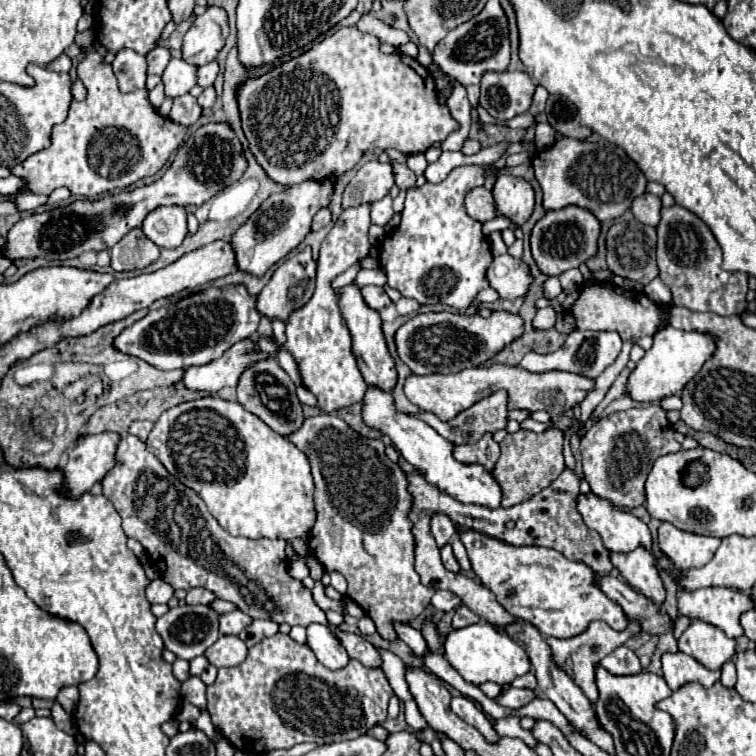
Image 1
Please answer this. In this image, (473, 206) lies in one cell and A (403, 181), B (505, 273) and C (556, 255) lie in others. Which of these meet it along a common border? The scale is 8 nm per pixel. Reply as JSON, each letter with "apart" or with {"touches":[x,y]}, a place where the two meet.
{"A":"apart","B":"apart","C":"apart"}

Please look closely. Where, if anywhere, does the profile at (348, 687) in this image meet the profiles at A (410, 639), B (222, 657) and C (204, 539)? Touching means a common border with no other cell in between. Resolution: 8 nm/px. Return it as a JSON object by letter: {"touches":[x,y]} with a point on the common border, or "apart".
{"A":"apart","B":{"touches":[236,664]},"C":{"touches":[365,666]}}

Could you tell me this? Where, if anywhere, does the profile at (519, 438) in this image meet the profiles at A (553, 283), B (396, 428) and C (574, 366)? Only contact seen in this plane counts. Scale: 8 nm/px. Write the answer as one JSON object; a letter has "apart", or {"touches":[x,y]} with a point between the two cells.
{"A":"apart","B":{"touches":[499,486]},"C":"apart"}

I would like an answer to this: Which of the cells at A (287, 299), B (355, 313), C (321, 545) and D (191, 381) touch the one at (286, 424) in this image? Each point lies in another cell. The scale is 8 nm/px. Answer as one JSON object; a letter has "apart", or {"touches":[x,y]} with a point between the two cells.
{"A":"apart","B":"apart","C":{"touches":[297,429]},"D":{"touches":[250,364]}}

